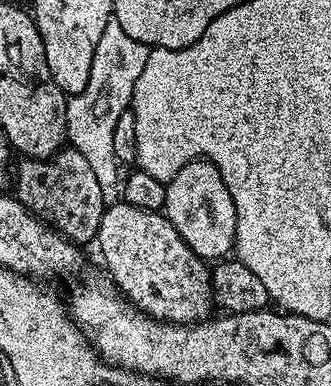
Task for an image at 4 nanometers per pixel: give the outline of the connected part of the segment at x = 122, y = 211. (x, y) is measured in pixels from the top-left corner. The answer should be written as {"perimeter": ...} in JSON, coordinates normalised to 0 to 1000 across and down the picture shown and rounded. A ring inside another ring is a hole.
{"perimeter":[[[375,523],[320,536],[287,632],[305,640],[305,663],[317,671],[311,694],[329,723],[423,808],[441,808],[474,829],[502,829],[511,839],[574,842],[634,826],[640,808],[631,806],[650,798],[634,687],[595,663],[553,617],[541,617],[541,596],[529,596],[486,549],[420,544],[420,534]]]}

